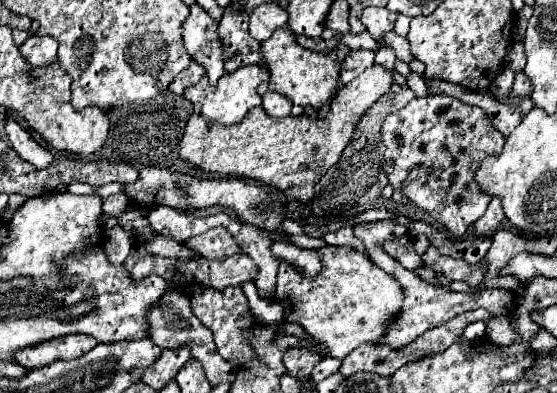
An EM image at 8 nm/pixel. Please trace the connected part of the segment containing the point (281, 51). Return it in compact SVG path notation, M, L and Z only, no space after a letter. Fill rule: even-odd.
M288 26L278 28L266 42L262 42L260 50L262 50L264 62L266 62L268 72L270 72L268 86L274 92L286 96L292 104L298 104L298 106L304 106L304 108L312 106L314 110L320 110L338 92L338 88L340 88L340 68L342 68L342 62L344 62L342 56L350 52L346 46L338 46L330 54L310 52L310 50L296 44L294 34Z

